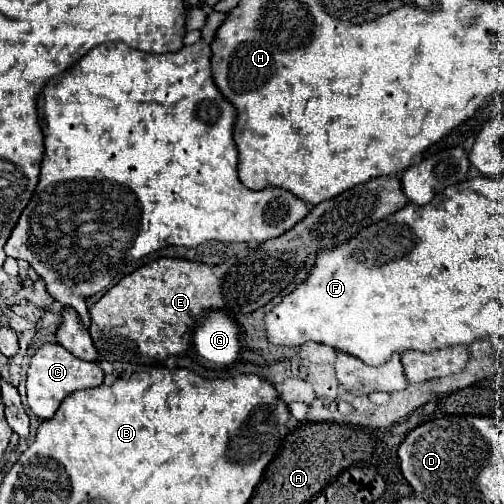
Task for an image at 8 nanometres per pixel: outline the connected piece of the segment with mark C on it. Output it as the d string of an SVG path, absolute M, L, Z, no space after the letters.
M56 342L42 344L34 352L34 356L30 360L30 368L28 368L28 380L26 380L28 406L38 418L46 420L46 418L52 418L56 414L56 410L60 408L60 404L66 396L70 396L72 392L78 392L78 390L98 388L102 382L104 382L104 372L96 362L80 360Z

